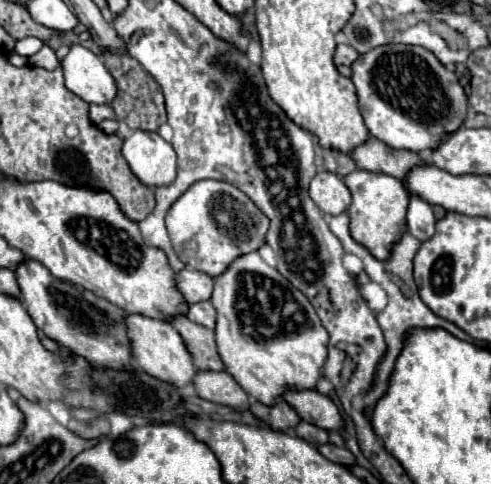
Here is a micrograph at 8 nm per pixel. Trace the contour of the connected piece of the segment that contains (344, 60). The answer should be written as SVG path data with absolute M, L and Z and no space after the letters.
M338 44L336 50L334 50L334 64L346 64L346 66L350 66L356 60L356 56L358 56L358 52L352 46Z

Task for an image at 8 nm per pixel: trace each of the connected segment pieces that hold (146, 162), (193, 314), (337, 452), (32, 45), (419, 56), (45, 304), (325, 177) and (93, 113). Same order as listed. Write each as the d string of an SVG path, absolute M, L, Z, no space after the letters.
M136 130L132 136L124 138L122 154L132 172L146 186L172 184L176 178L176 152L156 132Z
M208 300L188 306L188 316L190 316L192 322L202 324L206 328L214 328L216 326L216 310L212 308L212 304Z
M320 444L320 446L316 446L316 448L318 448L318 452L320 452L322 456L326 456L328 460L332 460L332 462L336 462L336 464L342 464L342 466L352 466L352 464L354 464L352 452L350 452L348 448L344 448L344 446Z
M22 38L22 40L18 40L16 42L16 46L14 46L14 52L16 54L20 54L20 56L32 56L32 54L36 54L40 48L44 46L44 42L42 40L38 40L38 38Z
M406 44L378 46L360 54L350 68L366 128L390 148L410 152L436 148L444 134L454 132L464 122L466 94L462 86L454 72L446 70L426 48Z
M32 258L20 262L14 274L28 314L48 338L64 346L60 352L76 352L76 356L84 356L86 360L92 360L92 364L100 364L100 368L132 368L130 344L124 332L124 310L104 298L98 298L86 288L56 280L44 264Z
M326 170L318 172L312 178L310 196L316 202L316 206L330 216L342 214L350 206L350 192L348 192L344 180L332 172L326 172Z
M90 104L88 114L90 114L90 120L94 124L100 124L104 118L114 118L114 112L108 104Z

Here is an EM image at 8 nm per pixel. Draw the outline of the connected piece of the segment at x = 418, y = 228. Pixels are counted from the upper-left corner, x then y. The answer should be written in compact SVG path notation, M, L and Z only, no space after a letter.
M410 196L408 214L406 214L408 232L424 242L428 240L428 236L432 236L434 224L436 224L436 218L432 214L432 206L426 200L420 200L418 196Z

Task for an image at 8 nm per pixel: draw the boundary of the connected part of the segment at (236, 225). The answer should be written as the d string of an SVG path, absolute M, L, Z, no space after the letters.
M200 180L168 208L166 228L178 258L186 266L216 278L236 256L260 248L268 218L236 186L222 180Z

